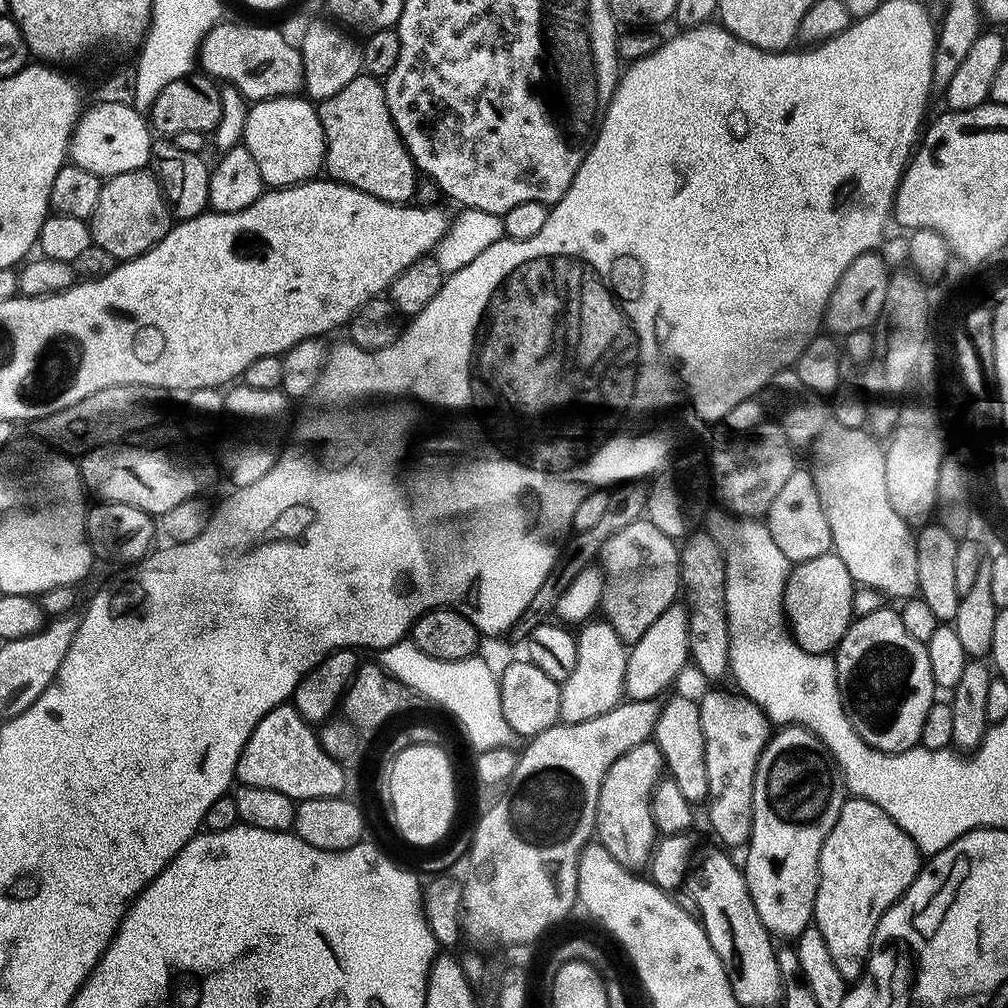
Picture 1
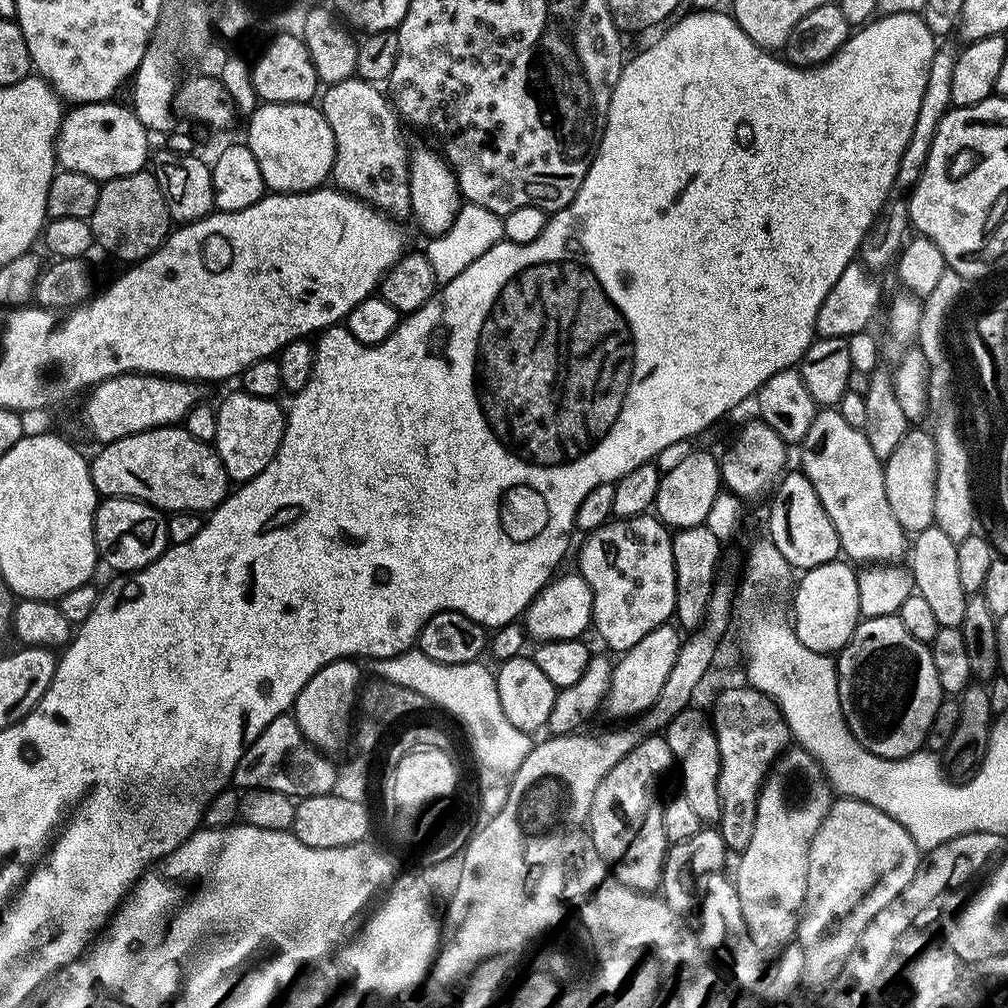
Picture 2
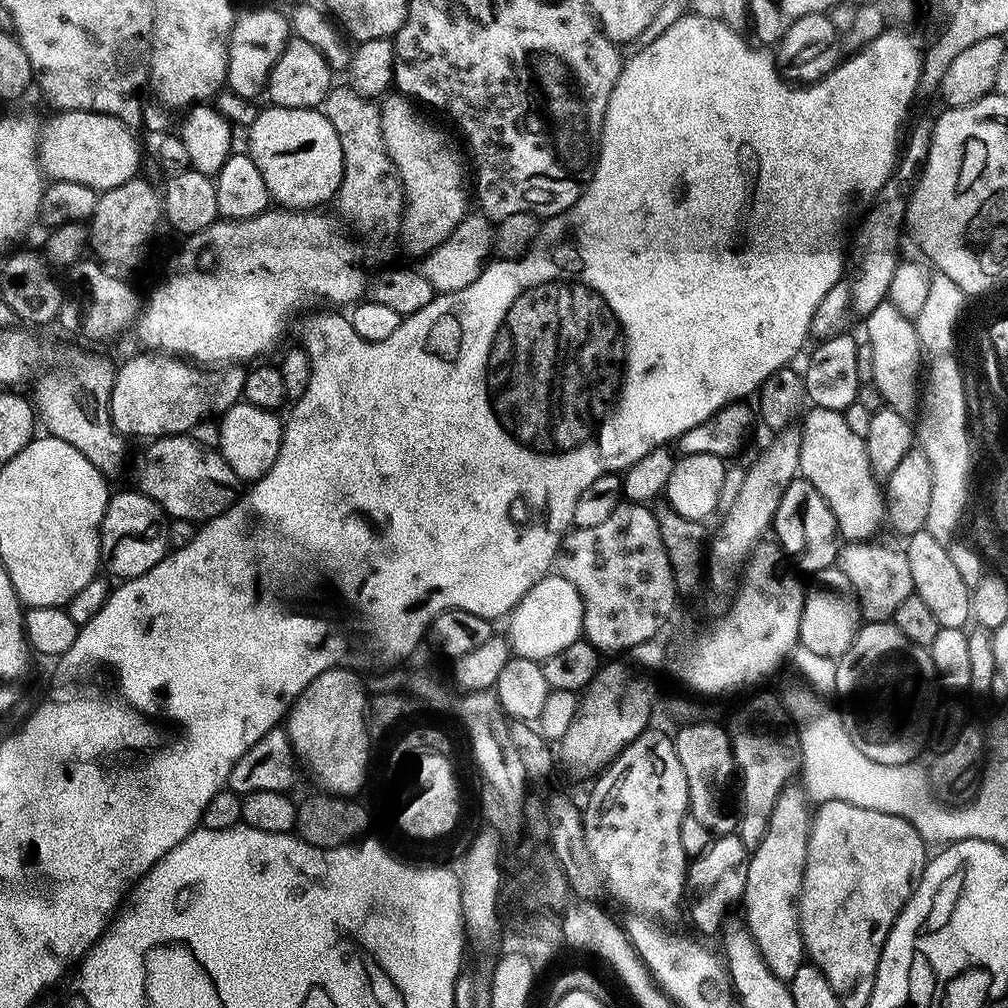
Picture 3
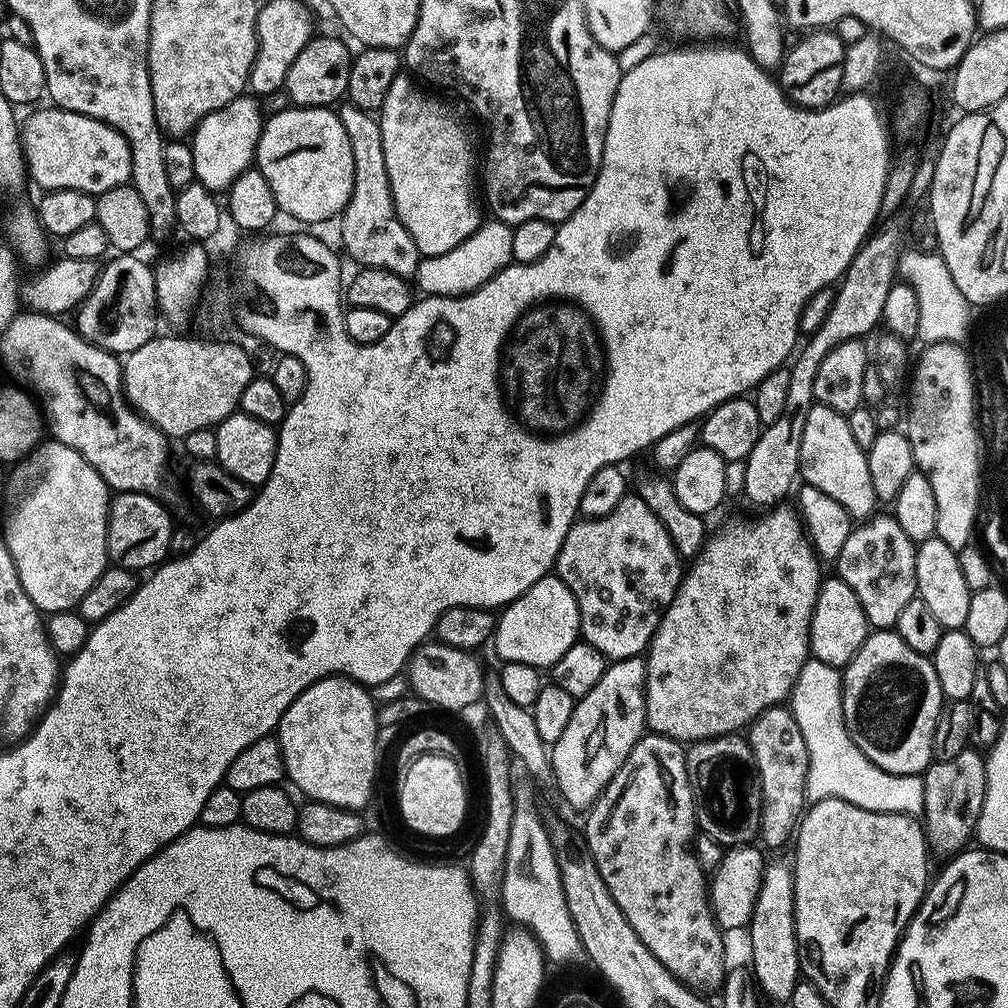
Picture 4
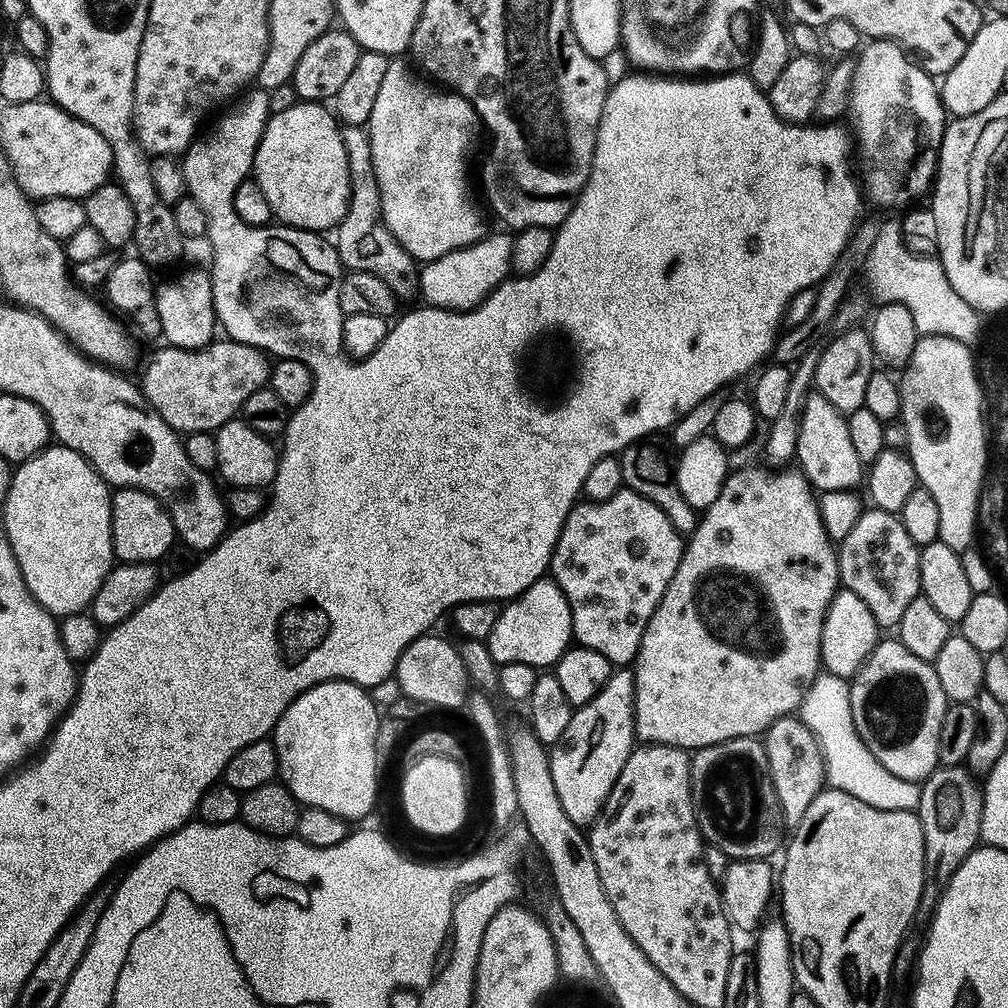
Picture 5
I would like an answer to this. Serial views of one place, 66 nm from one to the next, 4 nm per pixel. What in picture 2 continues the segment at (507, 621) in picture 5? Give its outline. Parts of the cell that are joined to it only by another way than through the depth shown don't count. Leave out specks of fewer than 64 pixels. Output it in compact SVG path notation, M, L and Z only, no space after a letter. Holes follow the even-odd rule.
M553 574L530 594L530 598L520 607L517 621L522 626L525 649L547 650L554 646L569 644L581 639L588 628L587 591L571 574Z

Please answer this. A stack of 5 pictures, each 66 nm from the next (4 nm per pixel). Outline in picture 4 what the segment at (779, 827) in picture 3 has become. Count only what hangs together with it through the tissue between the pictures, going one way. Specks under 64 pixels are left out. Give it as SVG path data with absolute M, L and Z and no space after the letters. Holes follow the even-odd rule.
M787 863L771 864L763 869L760 877L760 889L752 907L752 921L747 924L746 934L748 944L752 947L750 971L756 988L784 1006L794 994L794 986L802 980L794 926L794 882L792 869Z

